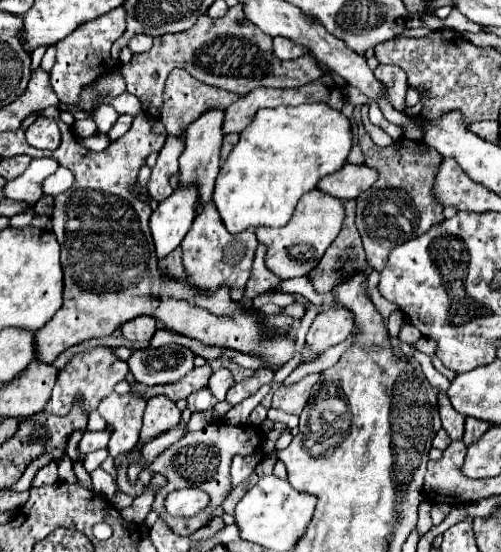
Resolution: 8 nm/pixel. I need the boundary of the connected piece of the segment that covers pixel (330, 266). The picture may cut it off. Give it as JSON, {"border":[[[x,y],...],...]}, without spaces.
{"border":[[[346,201],[344,207],[346,207],[346,219],[340,235],[326,249],[322,261],[306,275],[318,293],[330,293],[340,283],[354,277],[356,273],[368,271],[364,247],[362,247],[358,229],[354,225],[356,203]]]}

